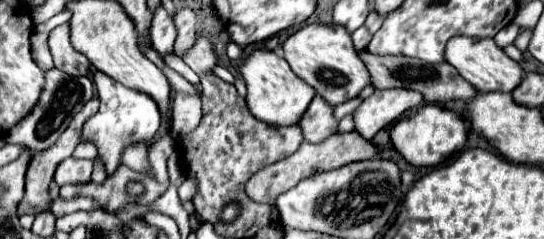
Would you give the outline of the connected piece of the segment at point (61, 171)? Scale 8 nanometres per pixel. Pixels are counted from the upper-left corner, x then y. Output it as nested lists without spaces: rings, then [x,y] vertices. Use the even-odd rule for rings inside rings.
[[[66,158],[58,168],[56,168],[56,184],[88,184],[92,176],[92,160],[74,160]]]

